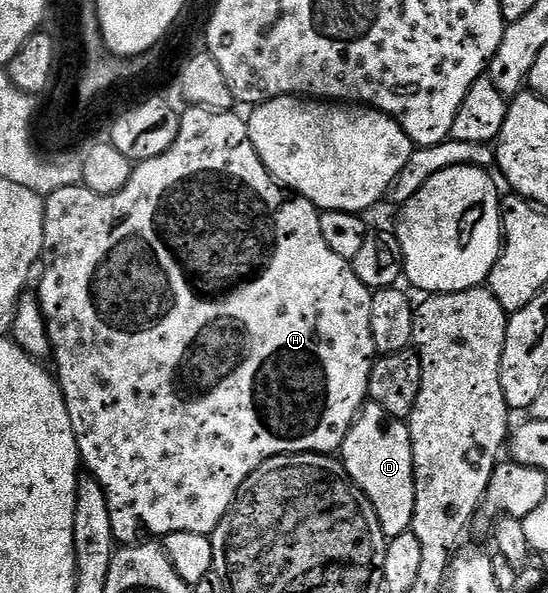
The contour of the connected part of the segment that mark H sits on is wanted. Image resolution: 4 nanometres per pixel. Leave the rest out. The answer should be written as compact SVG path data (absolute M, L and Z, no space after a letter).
M188 107L188 108L187 108L187 109L186 109L186 111L187 111L187 113L186 113L186 112L185 112L185 111L184 111L184 112L183 112L183 113L182 113L182 115L180 115L180 118L179 118L179 124L180 124L180 130L179 130L179 133L178 133L178 134L177 134L177 138L176 138L176 141L175 141L175 142L173 142L173 144L172 144L172 145L171 145L171 146L169 146L169 148L168 148L168 149L167 149L167 150L165 150L165 152L164 152L164 153L161 153L161 154L159 154L159 155L158 155L158 156L156 156L156 157L153 157L153 158L149 158L149 159L148 159L148 160L141 160L141 161L138 161L138 163L136 163L136 164L135 164L135 165L134 165L134 167L132 167L132 170L131 170L131 177L130 177L130 178L129 178L129 180L128 180L128 181L127 181L127 182L125 182L125 186L124 186L124 187L123 187L123 188L122 188L122 190L120 190L120 191L119 191L119 192L118 192L118 193L117 193L117 194L109 194L109 195L108 195L108 196L102 196L102 195L101 195L101 194L93 194L93 190L89 190L89 189L88 189L88 188L85 188L85 187L82 187L82 186L72 186L72 187L69 187L69 188L62 188L62 189L61 189L61 190L57 190L57 191L56 191L56 192L53 192L53 193L50 193L50 195L48 195L48 196L47 196L47 197L46 197L46 200L45 200L45 242L44 242L44 243L43 243L43 254L42 254L42 257L41 257L41 268L42 268L42 264L43 264L43 273L41 273L41 274L40 274L40 276L39 276L39 289L37 289L37 295L38 295L38 297L39 297L39 305L40 305L40 306L41 306L41 310L42 310L42 311L43 311L43 317L44 317L44 318L45 318L45 322L46 322L46 323L47 323L47 333L48 333L48 334L49 334L49 342L50 342L50 343L51 343L51 356L52 356L52 357L53 357L53 361L54 361L54 360L55 360L55 368L54 368L54 367L53 367L53 372L54 372L54 375L55 375L55 376L56 376L56 377L57 377L57 379L58 379L58 381L59 381L59 389L60 389L60 390L61 390L61 391L63 391L63 397L64 397L64 398L65 398L65 406L66 406L66 407L67 407L67 409L68 409L68 410L69 410L69 422L73 422L73 434L74 434L74 435L75 435L75 437L76 437L76 438L77 438L77 446L78 446L78 447L79 447L79 458L80 458L80 461L81 461L81 464L82 464L82 467L83 467L83 468L84 468L84 469L86 469L86 471L87 471L87 472L88 472L88 473L90 473L90 475L92 475L92 476L94 476L94 477L95 477L95 481L96 481L96 482L97 482L97 483L98 483L98 484L99 484L99 485L100 485L100 486L101 486L101 490L103 490L103 491L104 491L104 492L105 492L105 502L109 502L109 522L113 522L113 534L114 534L114 535L115 535L115 539L116 539L116 541L118 541L118 543L119 543L119 544L120 544L120 545L123 545L123 546L130 546L130 545L132 545L132 544L134 544L134 543L136 543L136 542L139 542L139 541L142 541L142 540L143 540L143 539L144 539L144 537L146 537L146 536L143 536L143 535L145 535L145 534L146 534L146 532L148 532L148 534L149 534L149 535L151 535L151 536L148 536L148 537L151 537L151 538L165 538L165 537L166 537L166 536L168 536L168 535L169 535L169 534L177 534L177 533L178 533L178 532L184 532L184 533L185 533L185 534L201 534L201 535L202 535L202 536L210 536L210 535L211 535L211 533L212 533L212 532L214 532L214 531L215 531L215 528L216 528L216 527L217 527L217 526L218 526L218 524L219 524L219 523L220 523L220 522L221 522L221 518L225 518L225 514L226 514L226 513L227 513L227 511L229 511L229 509L231 509L231 503L232 503L232 502L234 502L234 500L235 500L235 497L236 497L236 496L238 496L238 495L239 495L239 491L240 491L240 490L241 490L241 486L242 486L242 485L243 485L243 484L244 484L244 483L245 483L245 482L246 482L246 481L247 481L247 480L248 480L248 479L249 479L249 477L251 477L251 476L252 476L252 474L254 474L254 473L255 473L255 472L256 472L256 471L257 471L257 469L259 469L259 468L262 468L262 466L263 466L263 463L264 463L264 462L266 462L266 461L267 461L267 460L271 460L271 459L272 459L272 458L273 458L273 457L275 457L275 456L290 456L290 455L292 455L292 454L335 454L335 453L338 453L338 452L339 452L339 451L340 451L340 449L342 449L342 447L343 447L343 439L344 439L344 438L346 438L346 437L347 437L347 432L348 432L348 431L349 431L349 430L350 430L350 428L351 428L351 424L352 424L352 422L354 422L354 421L355 421L355 417L356 417L356 416L358 416L358 415L359 415L359 413L360 413L360 412L362 412L362 411L363 411L363 406L364 406L364 404L366 404L366 403L368 403L368 400L369 400L369 397L368 397L368 395L367 395L367 391L368 391L368 390L369 390L369 370L370 370L370 369L371 369L371 366L372 366L372 363L373 363L373 361L374 361L374 360L375 360L375 359L376 359L376 356L377 356L377 353L376 353L376 350L375 350L375 347L374 347L374 346L373 346L373 330L372 330L372 329L371 329L371 327L370 327L370 326L369 326L369 310L370 310L370 309L371 309L371 297L372 297L372 295L373 295L373 292L372 292L372 289L370 289L370 288L366 288L366 287L365 287L365 285L364 285L364 284L363 284L363 283L362 283L362 282L361 282L361 278L357 278L357 274L356 274L356 273L355 273L355 269L354 269L354 267L353 267L353 264L352 264L352 261L350 261L350 260L346 260L346 259L345 259L345 258L341 258L341 254L333 254L333 250L329 250L329 245L327 245L327 244L326 244L326 243L325 243L325 238L324 238L324 236L322 236L322 234L321 234L321 218L320 218L320 217L319 217L319 214L320 214L320 209L318 209L318 208L316 208L316 206L315 206L315 204L314 204L314 203L313 203L313 202L309 202L309 201L308 201L308 200L307 200L307 199L305 199L305 198L304 198L304 196L298 196L298 195L297 195L297 193L295 193L295 192L292 192L292 191L291 191L291 189L290 189L290 188L285 188L285 187L283 187L283 185L282 185L282 184L280 184L280 183L279 183L279 181L278 181L278 180L276 180L276 179L275 179L275 177L274 177L274 176L272 176L272 174L271 174L271 172L270 172L270 170L268 170L268 168L267 168L267 167L266 167L266 166L264 166L264 164L263 164L263 163L262 163L262 162L261 162L261 158L260 158L260 157L259 157L259 155L258 155L258 154L257 154L257 150L256 150L256 149L255 149L255 147L254 147L254 146L253 146L253 142L252 142L252 141L251 141L251 139L250 139L250 138L249 138L249 134L248 134L248 133L247 133L247 122L246 122L246 119L244 119L244 117L243 117L243 116L242 116L242 115L241 115L241 116L240 116L240 117L239 117L239 116L238 116L238 114L237 114L237 113L238 113L238 111L235 111L235 110L232 110L232 111L230 111L230 112L214 112L214 111L213 111L213 110L209 110L209 109L208 109L208 108L192 108L192 107Z

